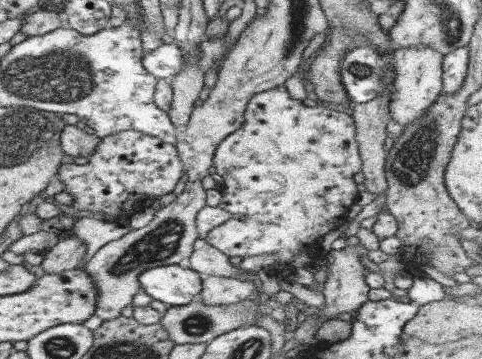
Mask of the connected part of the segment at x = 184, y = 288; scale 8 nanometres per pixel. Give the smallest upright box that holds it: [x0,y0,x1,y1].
[140,264,202,306]

